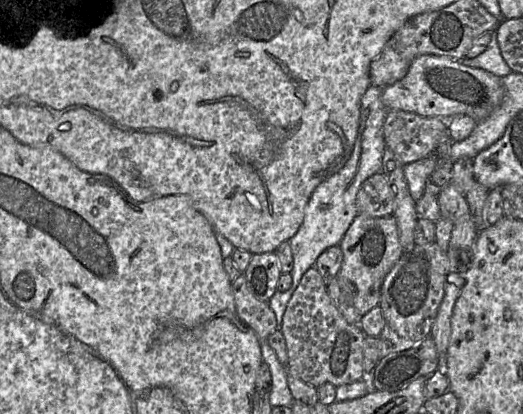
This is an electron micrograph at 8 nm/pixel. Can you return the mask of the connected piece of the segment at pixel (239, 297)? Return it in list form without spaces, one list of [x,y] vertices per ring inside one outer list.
[[[244,273],[231,283],[237,314],[259,340],[267,340],[277,330],[277,319],[268,302],[257,299],[251,292]]]

